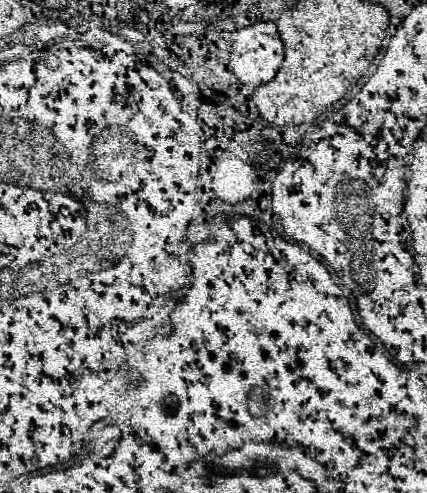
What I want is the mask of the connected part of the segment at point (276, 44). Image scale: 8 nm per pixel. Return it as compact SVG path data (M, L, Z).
M258 22L258 24L246 26L238 32L238 36L232 44L232 50L230 50L228 66L240 84L244 84L250 90L256 90L258 86L268 84L276 76L276 72L282 64L282 52L284 52L284 48L282 48L282 42L280 42L274 26L270 22Z

